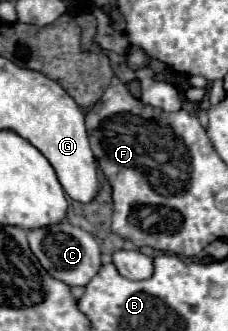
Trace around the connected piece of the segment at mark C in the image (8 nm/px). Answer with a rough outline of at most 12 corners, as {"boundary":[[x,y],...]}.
{"boundary":[[69,222],[29,230],[49,276],[87,286],[101,268],[95,238]]}

